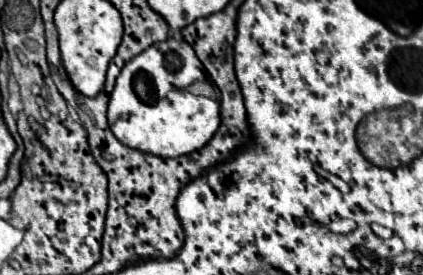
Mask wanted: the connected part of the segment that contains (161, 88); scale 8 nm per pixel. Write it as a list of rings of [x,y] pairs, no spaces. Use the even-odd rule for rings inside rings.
[[[158,44],[132,58],[116,78],[108,102],[108,124],[114,136],[140,152],[178,158],[202,150],[220,126],[220,98],[190,94],[188,86],[204,80],[202,64],[190,44],[180,44],[180,52],[164,52]]]

